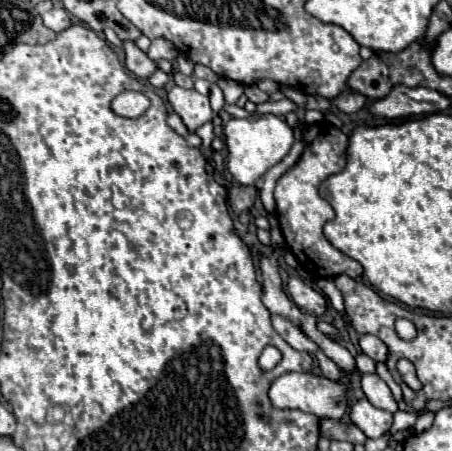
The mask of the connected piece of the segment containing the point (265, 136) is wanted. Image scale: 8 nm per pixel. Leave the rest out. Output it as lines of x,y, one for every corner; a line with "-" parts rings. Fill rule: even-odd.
253,114
249,118
231,118
225,124
225,144
227,144
227,170
231,176
243,184
253,186
271,166
275,166
293,146
295,136
287,122
273,114

